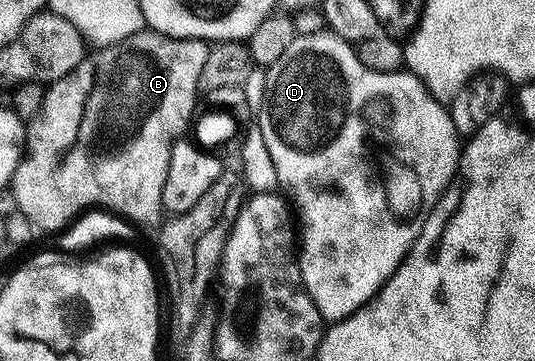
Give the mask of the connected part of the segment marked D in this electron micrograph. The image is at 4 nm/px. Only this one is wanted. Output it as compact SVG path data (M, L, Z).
M329 29L296 35L290 41L290 45L286 46L285 52L268 65L263 73L265 73L264 96L260 99L260 109L258 105L258 115L260 111L258 124L269 150L270 161L274 163L274 169L277 170L277 184L288 190L287 198L298 216L300 276L304 288L308 290L308 295L325 321L345 319L353 315L364 303L369 303L379 293L383 283L395 273L398 265L407 257L408 250L422 233L428 214L432 212L440 196L459 172L462 139L456 133L451 110L425 89L424 82L417 75L404 69L390 73L374 73L374 69L366 69L366 65L358 61L355 46Z

